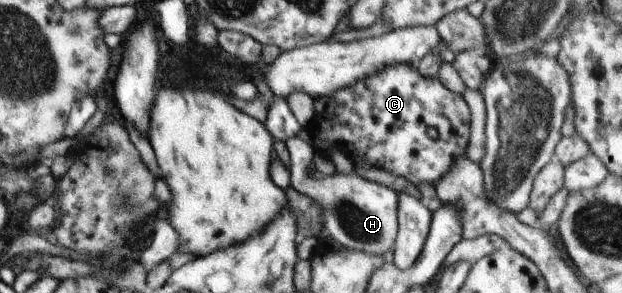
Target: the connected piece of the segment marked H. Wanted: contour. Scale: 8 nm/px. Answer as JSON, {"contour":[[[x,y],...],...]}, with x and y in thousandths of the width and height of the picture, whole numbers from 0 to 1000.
{"contour":[[[466,556],[466,631],[474,638],[481,659],[490,659],[518,706],[521,741],[521,795],[532,802],[535,816],[545,826],[555,846],[590,860],[598,874],[624,877],[633,857],[633,836],[640,799],[640,659],[629,642],[619,638],[596,614],[584,611],[577,594],[551,597],[539,584],[531,601],[521,601],[518,611],[506,611],[500,597],[477,590],[471,577],[471,556]]]}

